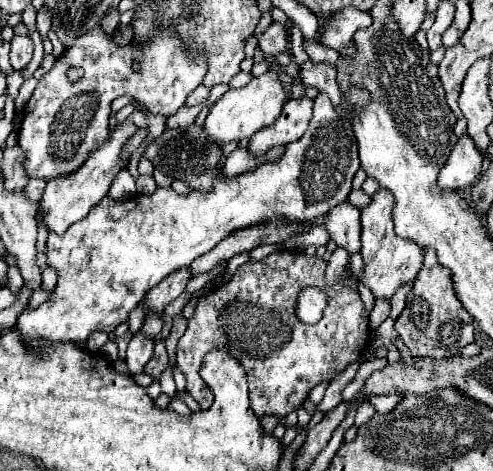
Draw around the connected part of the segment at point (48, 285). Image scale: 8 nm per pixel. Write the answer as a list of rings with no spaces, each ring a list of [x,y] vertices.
[[[46,266],[44,272],[42,272],[42,288],[44,288],[44,290],[54,290],[54,288],[56,288],[56,282],[58,282],[58,272],[56,272],[56,268]]]

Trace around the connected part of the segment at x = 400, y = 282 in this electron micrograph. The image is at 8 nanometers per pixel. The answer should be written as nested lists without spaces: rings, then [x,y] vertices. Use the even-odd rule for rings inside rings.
[[[380,188],[374,196],[372,202],[362,210],[362,232],[360,232],[360,254],[364,260],[364,274],[360,282],[368,286],[374,294],[376,300],[390,300],[390,296],[402,288],[404,284],[412,282],[422,266],[422,248],[416,242],[404,240],[398,234],[394,234],[394,224],[392,224],[392,206],[394,198],[388,194],[388,190]]]

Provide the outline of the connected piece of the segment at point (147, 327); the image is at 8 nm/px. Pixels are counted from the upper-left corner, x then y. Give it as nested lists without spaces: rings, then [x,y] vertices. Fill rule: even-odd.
[[[149,314],[148,316],[140,331],[148,337],[155,338],[162,329],[162,319],[158,314]]]

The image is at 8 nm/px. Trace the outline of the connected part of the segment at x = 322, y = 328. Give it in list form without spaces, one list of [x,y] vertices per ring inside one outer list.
[[[274,252],[260,262],[242,264],[234,276],[218,286],[208,296],[200,298],[194,316],[188,320],[188,328],[184,336],[178,340],[176,348],[177,367],[186,376],[186,390],[194,396],[200,408],[208,408],[212,404],[212,390],[200,376],[200,366],[204,356],[214,350],[226,350],[234,358],[238,358],[246,370],[246,378],[250,384],[250,406],[256,416],[278,414],[284,418],[292,410],[306,400],[308,392],[326,380],[332,380],[338,372],[342,372],[350,362],[358,360],[362,350],[368,346],[368,320],[362,318],[362,300],[358,290],[350,290],[346,286],[336,286],[336,300],[324,310],[324,316],[318,324],[304,324],[296,316],[296,296],[306,286],[322,286],[326,260],[320,256],[308,256],[300,252]]]

